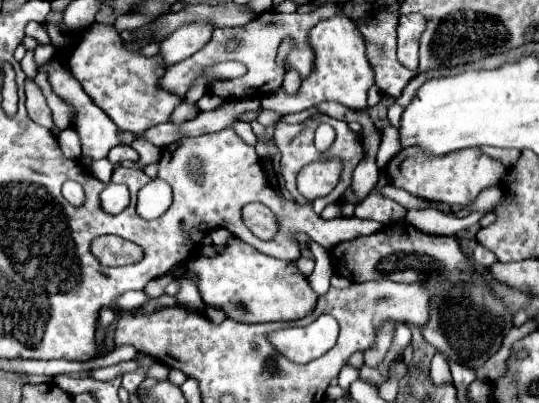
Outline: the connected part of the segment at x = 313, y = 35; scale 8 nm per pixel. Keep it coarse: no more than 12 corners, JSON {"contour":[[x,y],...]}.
{"contour":[[348,18],[310,32],[314,72],[298,94],[262,98],[278,114],[338,102],[364,110],[374,84],[364,40]]}

